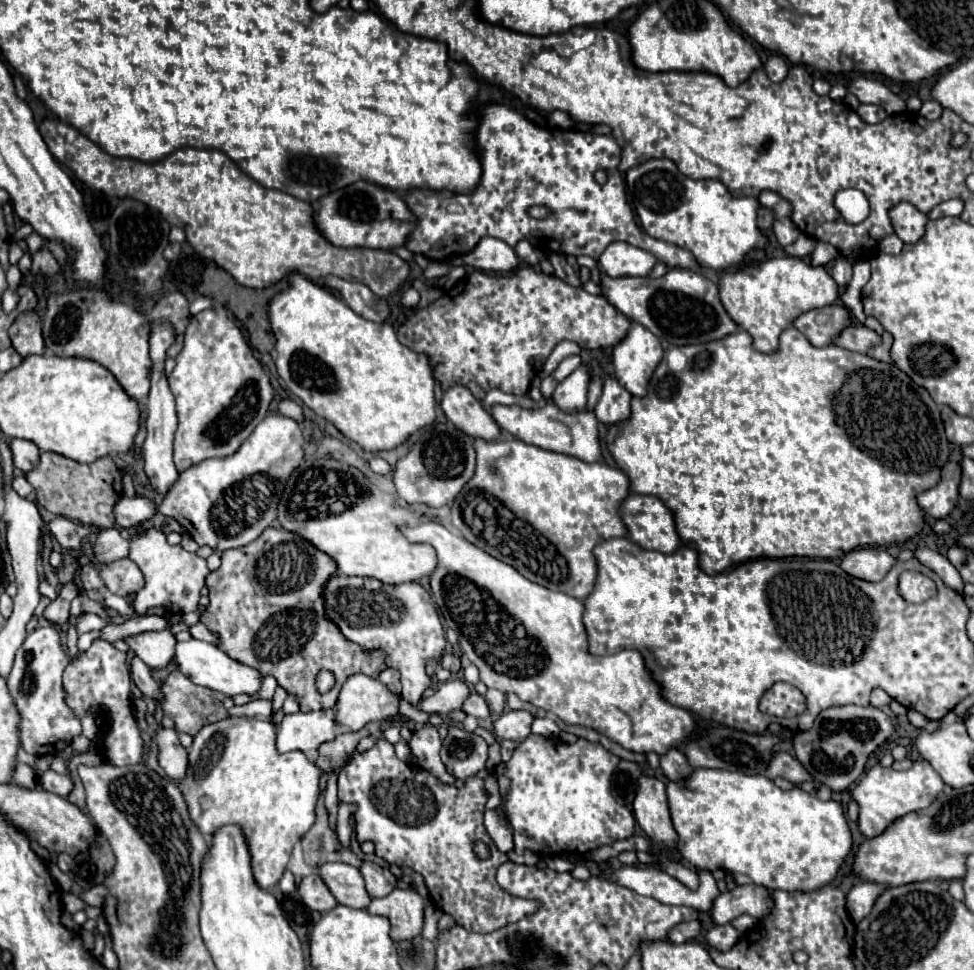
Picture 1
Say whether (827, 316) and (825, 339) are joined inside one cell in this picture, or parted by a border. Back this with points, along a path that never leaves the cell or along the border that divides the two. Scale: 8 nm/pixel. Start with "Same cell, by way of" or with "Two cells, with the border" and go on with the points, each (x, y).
Same cell, by way of (829, 328)

